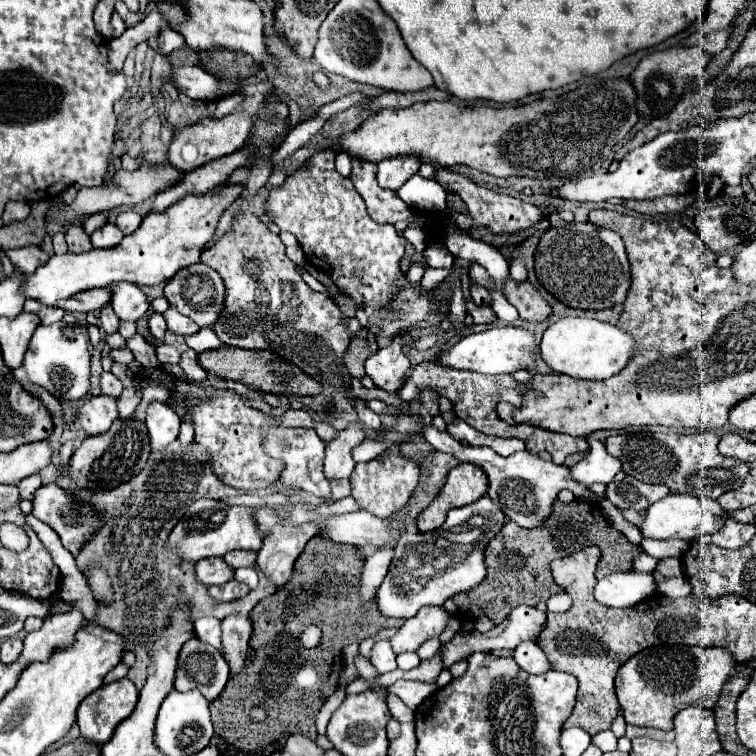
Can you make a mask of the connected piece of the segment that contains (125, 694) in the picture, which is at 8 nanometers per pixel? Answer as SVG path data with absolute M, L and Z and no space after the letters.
M128 678L100 686L78 706L78 724L82 736L96 744L106 744L116 726L132 714L136 702L138 690Z

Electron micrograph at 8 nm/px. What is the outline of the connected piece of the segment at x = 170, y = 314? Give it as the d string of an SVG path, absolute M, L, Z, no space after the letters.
M170 306L166 312L164 312L164 318L168 322L168 330L174 332L174 334L180 334L180 336L188 336L188 334L196 334L200 328L198 324L194 324L188 316L182 316L174 306Z

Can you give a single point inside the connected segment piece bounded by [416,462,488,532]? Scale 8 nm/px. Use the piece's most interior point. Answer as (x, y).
(466, 483)

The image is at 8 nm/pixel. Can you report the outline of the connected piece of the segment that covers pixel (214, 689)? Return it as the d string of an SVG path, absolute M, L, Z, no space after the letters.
M198 638L188 640L182 646L176 670L176 690L186 692L198 688L206 700L214 700L228 682L228 664L216 648L200 642Z

